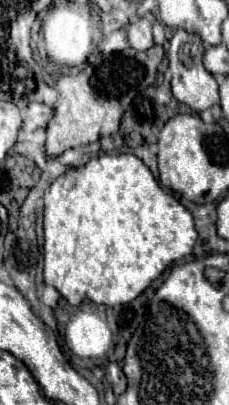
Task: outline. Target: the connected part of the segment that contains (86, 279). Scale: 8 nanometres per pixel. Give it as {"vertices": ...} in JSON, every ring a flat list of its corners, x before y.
{"vertices":[[101,155,81,169,57,177,44,194,43,281,55,287,69,305,89,299,97,305,125,305,139,297,173,261,191,253,197,231,191,213,155,181,135,155]]}

